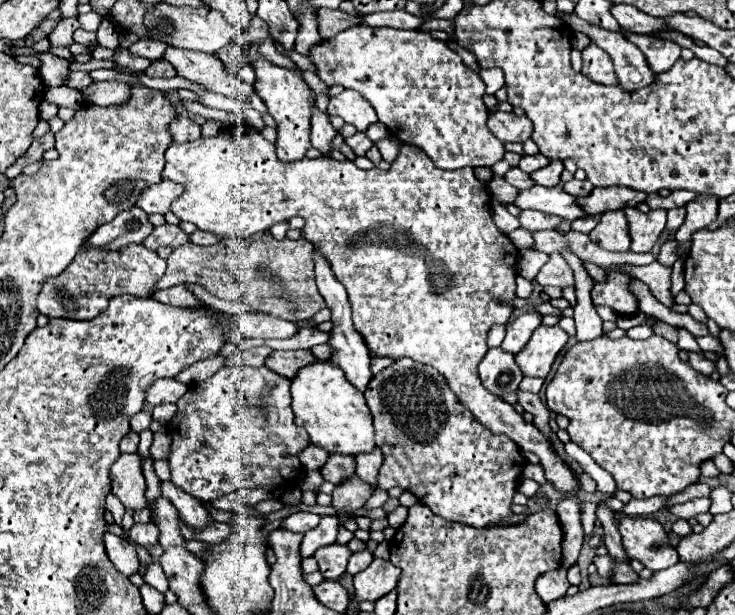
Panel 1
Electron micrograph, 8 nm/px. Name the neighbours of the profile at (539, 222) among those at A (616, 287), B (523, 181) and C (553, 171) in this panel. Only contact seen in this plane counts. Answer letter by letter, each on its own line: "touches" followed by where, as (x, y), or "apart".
A: apart
B: apart
C: apart

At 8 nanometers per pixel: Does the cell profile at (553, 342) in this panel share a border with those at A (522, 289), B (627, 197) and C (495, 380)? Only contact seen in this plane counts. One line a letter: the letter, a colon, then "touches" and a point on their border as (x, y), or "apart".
A: apart
B: apart
C: touches (518, 366)

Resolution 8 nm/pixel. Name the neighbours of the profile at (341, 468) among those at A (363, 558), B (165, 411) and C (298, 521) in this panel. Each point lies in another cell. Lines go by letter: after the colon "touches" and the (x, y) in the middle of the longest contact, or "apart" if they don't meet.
A: apart
B: apart
C: apart

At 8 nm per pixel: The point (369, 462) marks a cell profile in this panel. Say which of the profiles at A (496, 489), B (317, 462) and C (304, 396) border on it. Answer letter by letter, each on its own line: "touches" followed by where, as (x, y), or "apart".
A: touches (380, 465)
B: apart
C: touches (366, 452)

